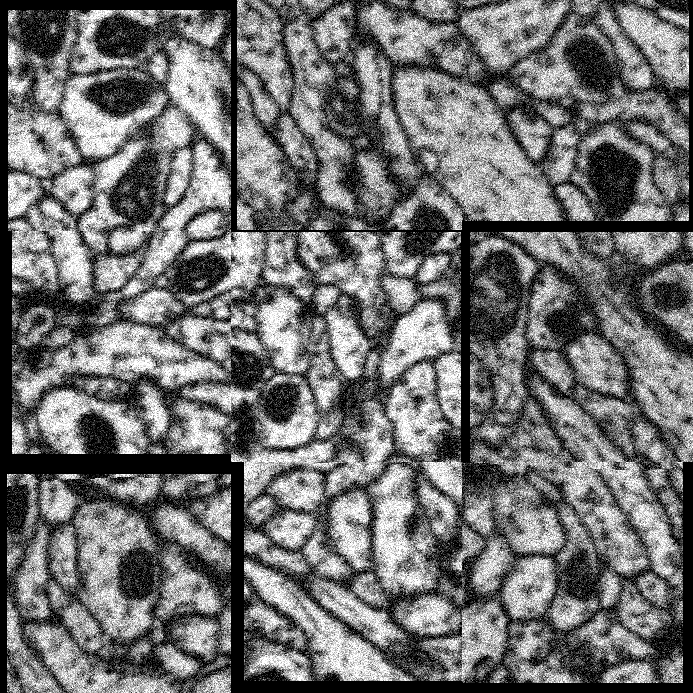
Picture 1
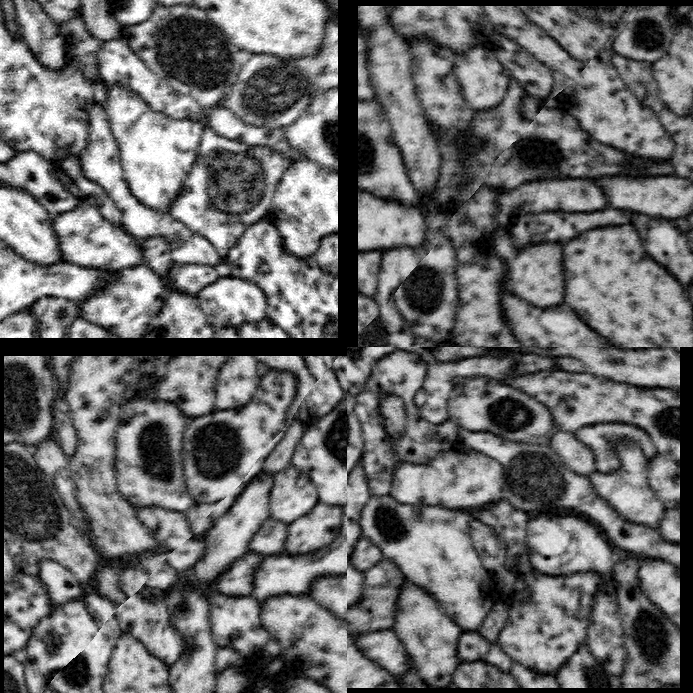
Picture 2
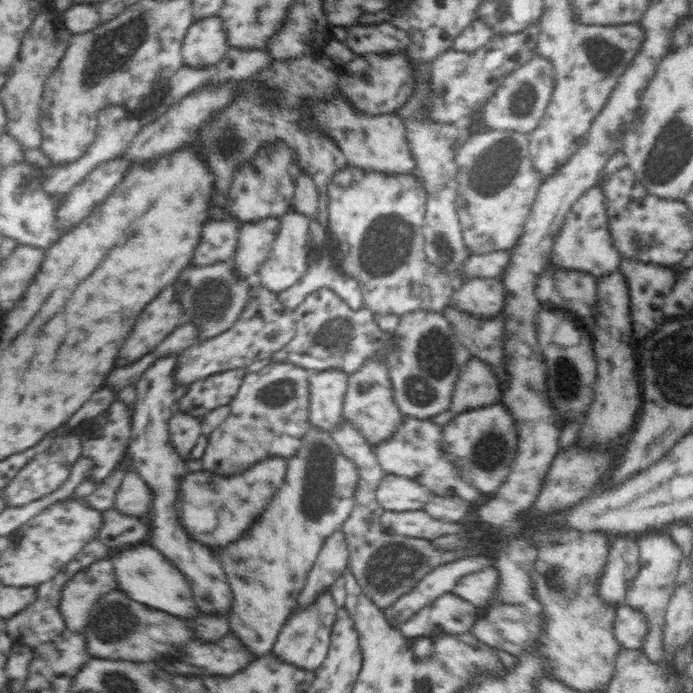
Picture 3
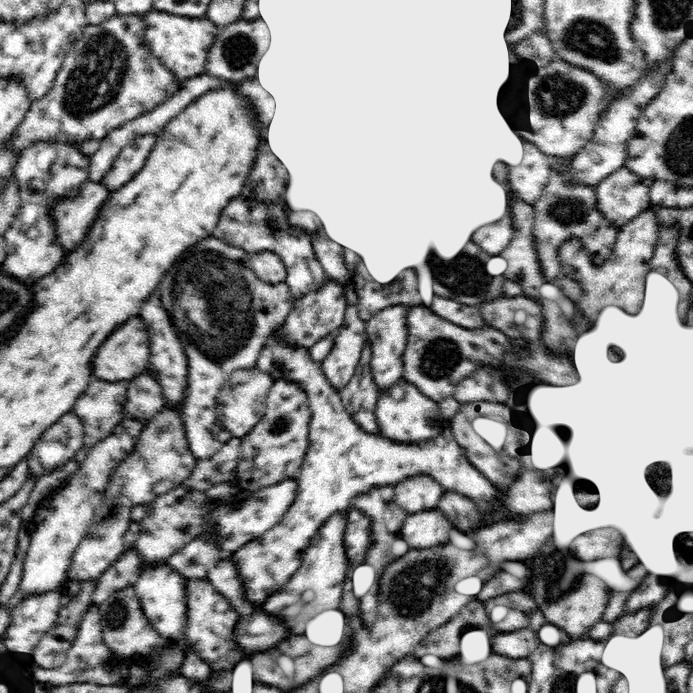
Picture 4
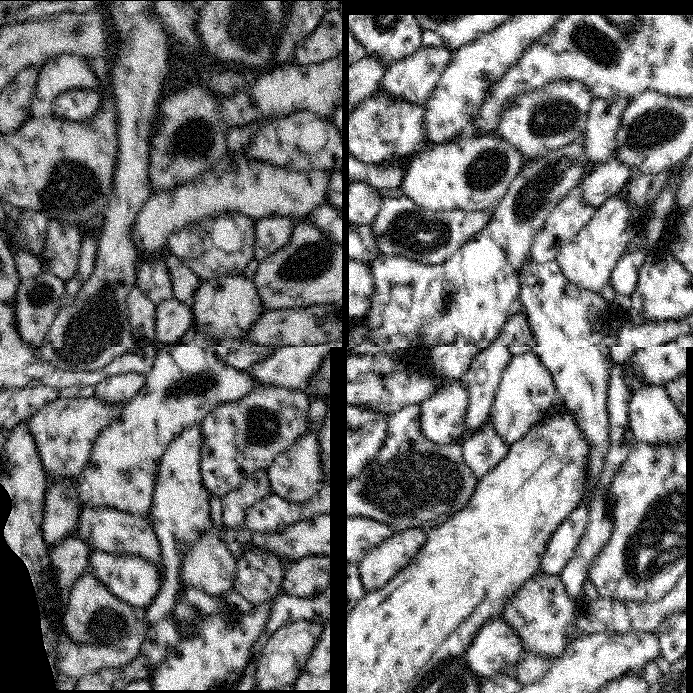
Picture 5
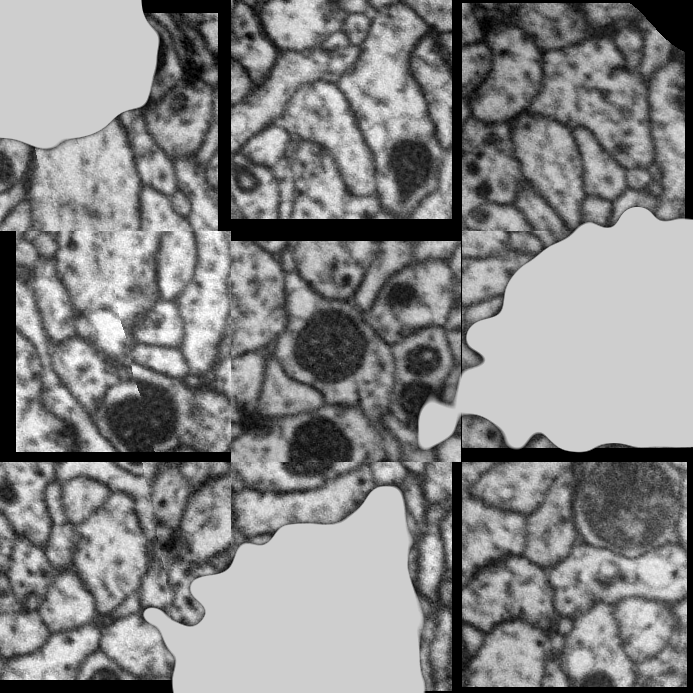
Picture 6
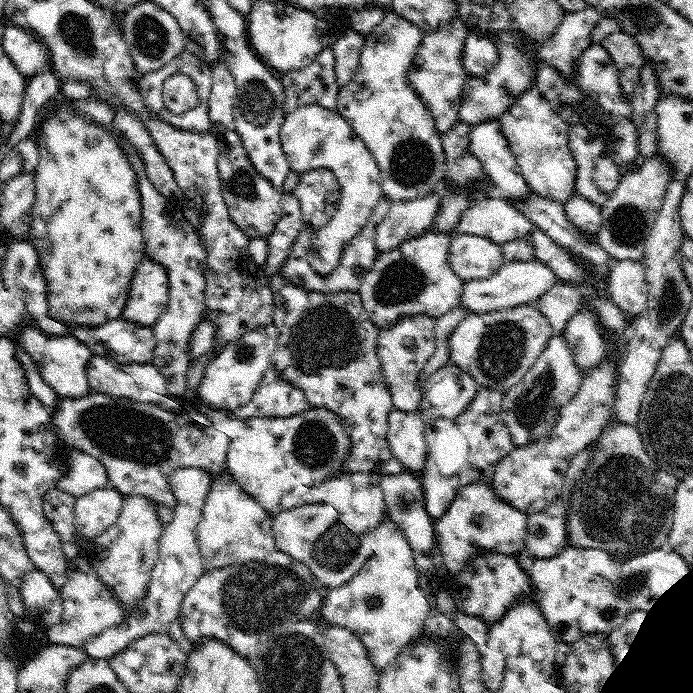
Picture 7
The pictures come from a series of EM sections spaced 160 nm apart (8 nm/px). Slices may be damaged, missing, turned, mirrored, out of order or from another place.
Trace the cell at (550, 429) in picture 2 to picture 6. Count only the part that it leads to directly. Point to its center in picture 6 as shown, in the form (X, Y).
(252, 187)

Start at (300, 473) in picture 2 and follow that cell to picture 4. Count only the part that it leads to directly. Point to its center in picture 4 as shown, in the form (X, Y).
(412, 495)

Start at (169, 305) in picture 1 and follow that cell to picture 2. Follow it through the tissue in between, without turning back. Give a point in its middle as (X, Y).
(226, 303)

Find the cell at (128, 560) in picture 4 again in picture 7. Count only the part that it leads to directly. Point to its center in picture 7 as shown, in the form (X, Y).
(313, 135)

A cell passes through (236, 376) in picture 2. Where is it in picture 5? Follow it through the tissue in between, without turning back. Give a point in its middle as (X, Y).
(272, 234)

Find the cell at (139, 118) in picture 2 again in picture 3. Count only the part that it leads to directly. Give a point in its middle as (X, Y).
(495, 187)

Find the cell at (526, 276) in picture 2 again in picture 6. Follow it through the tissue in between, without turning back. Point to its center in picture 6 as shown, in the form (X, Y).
(177, 256)

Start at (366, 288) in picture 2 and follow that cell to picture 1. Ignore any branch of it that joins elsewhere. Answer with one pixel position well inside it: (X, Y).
(492, 283)

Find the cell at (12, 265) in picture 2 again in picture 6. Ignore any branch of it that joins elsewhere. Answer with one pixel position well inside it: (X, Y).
(666, 574)

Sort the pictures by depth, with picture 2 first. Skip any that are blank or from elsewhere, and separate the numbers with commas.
2, 7, 6, 3, 5, 4, 1

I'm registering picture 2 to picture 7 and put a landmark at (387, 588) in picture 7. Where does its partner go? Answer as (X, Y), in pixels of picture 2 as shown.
(168, 173)

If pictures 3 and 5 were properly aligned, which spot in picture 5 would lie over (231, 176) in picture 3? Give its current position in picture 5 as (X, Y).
(530, 437)

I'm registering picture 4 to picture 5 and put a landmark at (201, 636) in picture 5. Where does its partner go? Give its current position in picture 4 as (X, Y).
(87, 535)

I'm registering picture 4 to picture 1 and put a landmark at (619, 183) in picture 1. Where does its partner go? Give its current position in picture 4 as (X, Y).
(55, 201)

